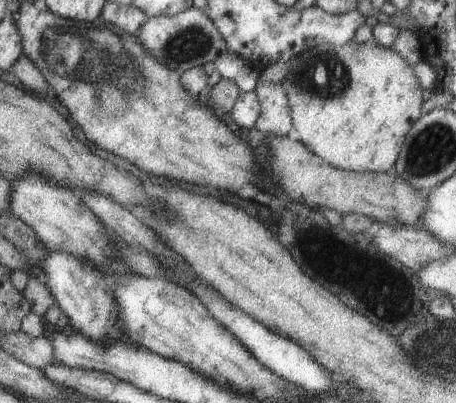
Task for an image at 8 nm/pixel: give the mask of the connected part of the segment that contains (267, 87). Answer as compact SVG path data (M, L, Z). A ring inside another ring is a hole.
M257 82L255 94L261 104L261 114L253 126L263 136L293 136L291 108L287 104L287 94L281 84Z

